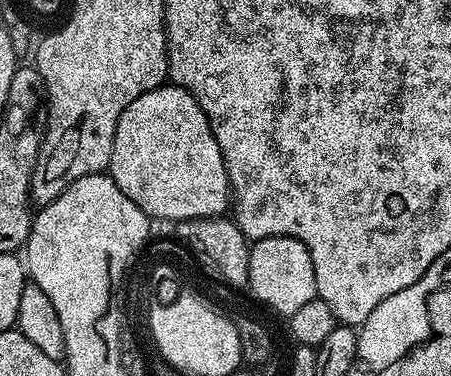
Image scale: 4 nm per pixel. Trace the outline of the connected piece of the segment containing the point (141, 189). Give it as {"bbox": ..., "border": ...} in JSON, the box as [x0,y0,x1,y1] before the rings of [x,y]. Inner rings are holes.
{"bbox":[107,84,231,224],"border":[[[166,84],[151,92],[143,92],[139,100],[131,100],[131,104],[127,104],[115,128],[107,173],[115,180],[115,184],[119,184],[127,200],[135,200],[137,207],[151,220],[157,221],[158,218],[166,224],[196,218],[219,218],[231,206],[229,177],[223,152],[219,152],[211,124],[203,108],[199,108],[199,100],[195,100],[195,96],[191,96],[191,92],[182,86]]]}

